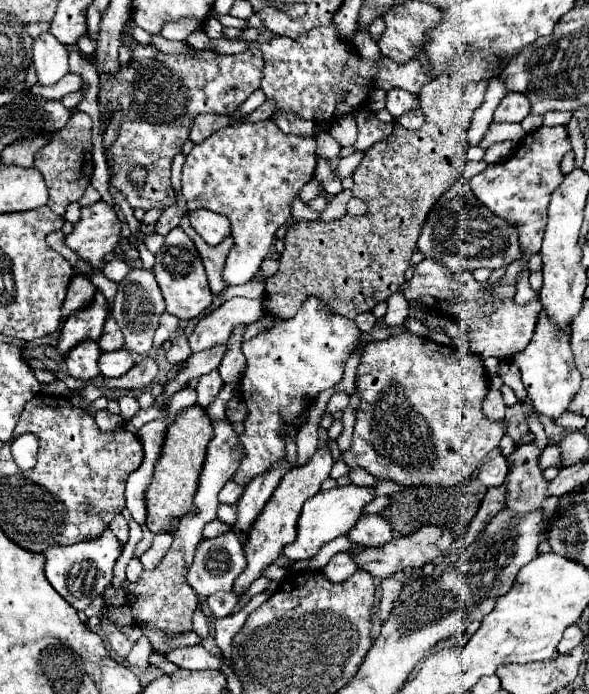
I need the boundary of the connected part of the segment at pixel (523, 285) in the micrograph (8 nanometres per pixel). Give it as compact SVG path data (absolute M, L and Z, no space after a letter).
M526 268L522 274L524 274L524 278L520 278L520 284L518 284L520 290L516 290L516 298L514 298L516 304L528 304L530 300L538 298L536 292L534 292L534 290L530 288L530 284L528 284L528 274L530 274L530 270Z

